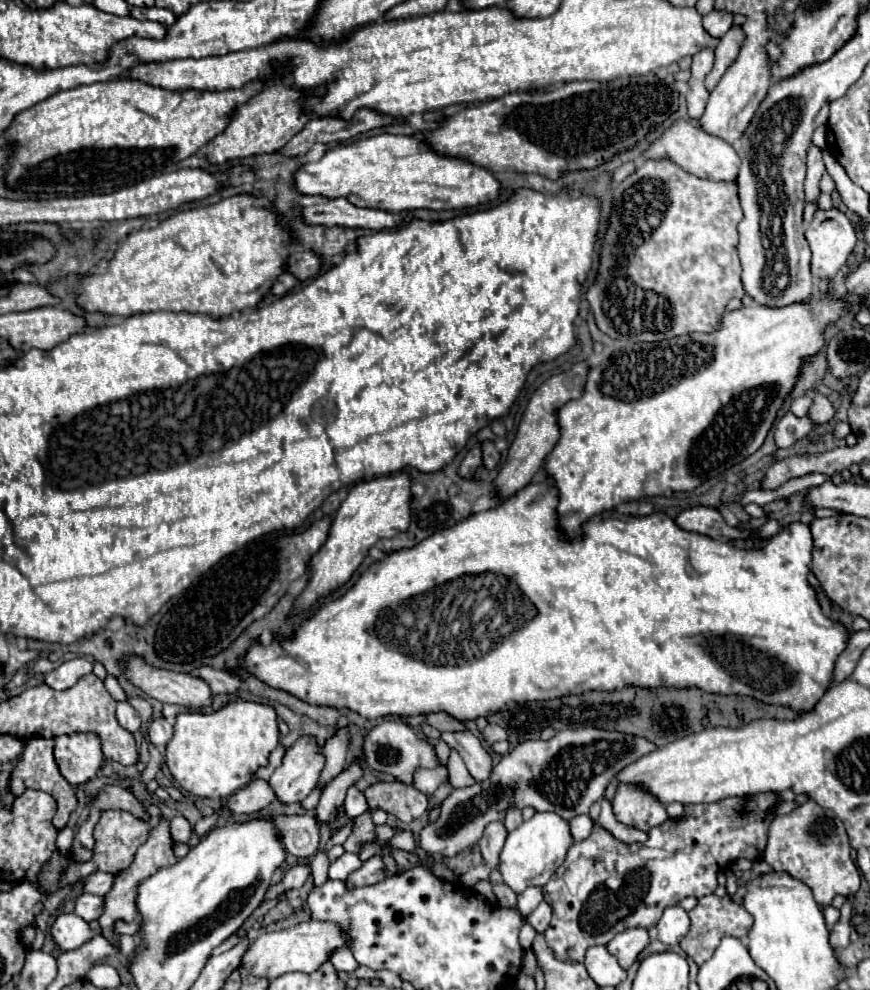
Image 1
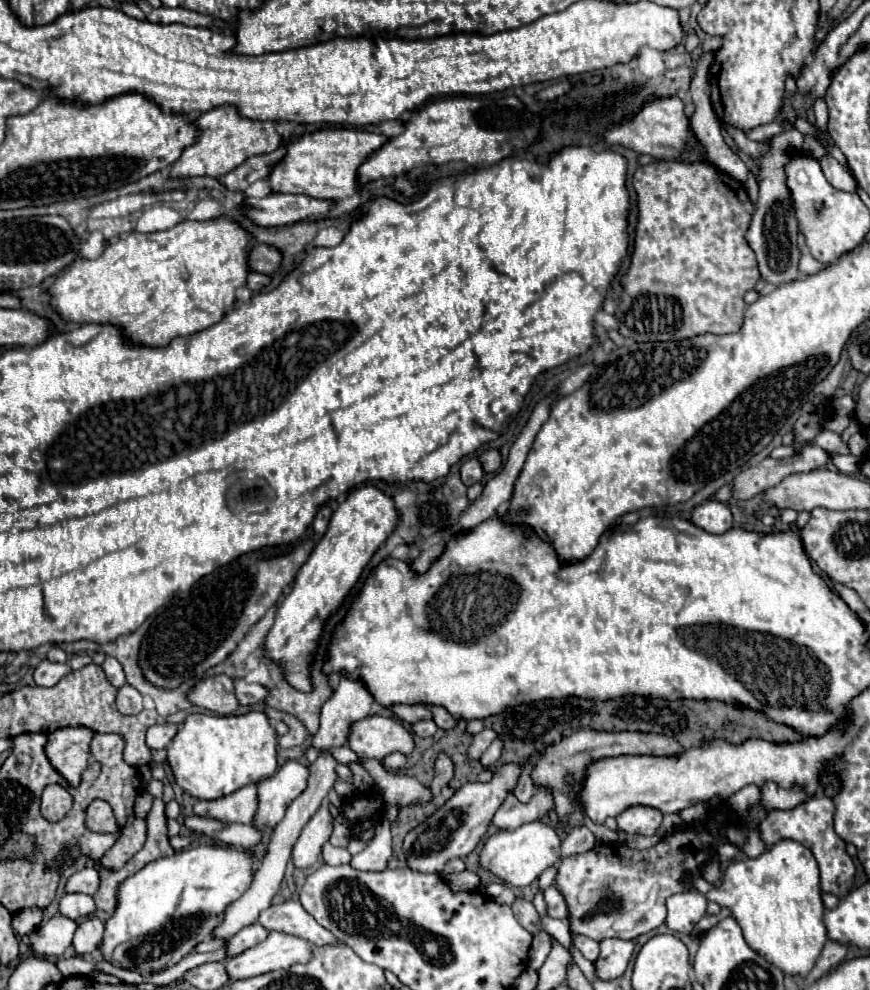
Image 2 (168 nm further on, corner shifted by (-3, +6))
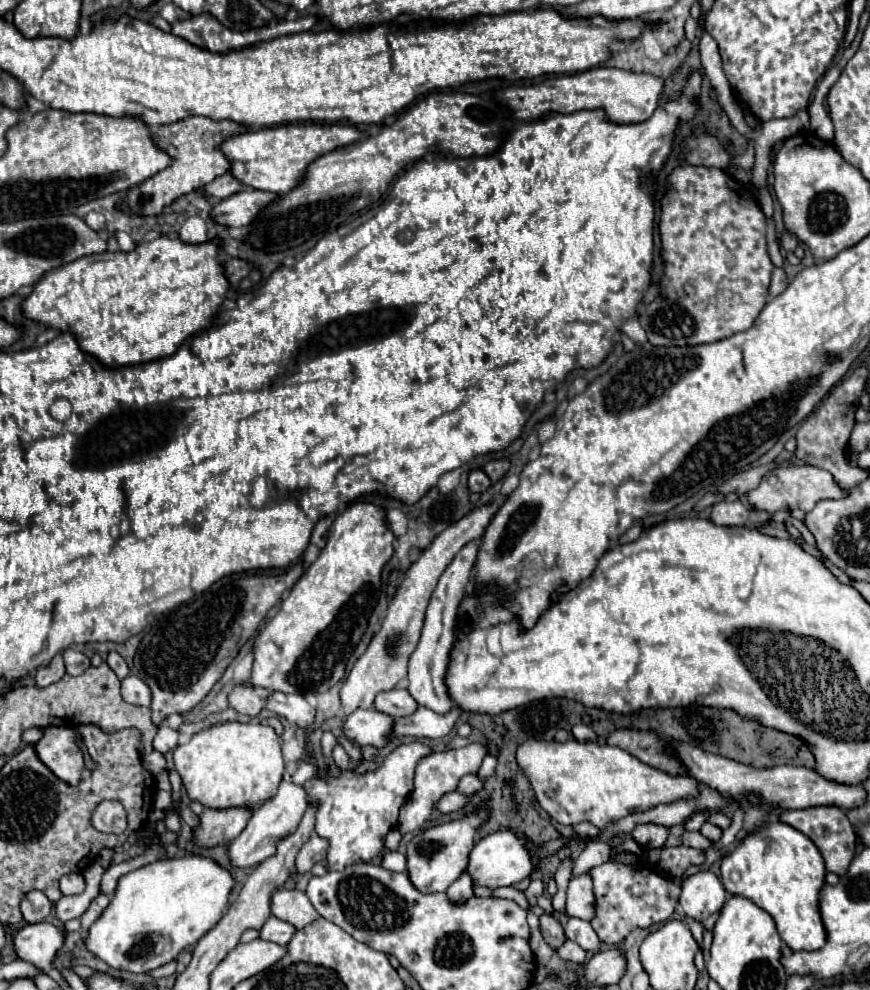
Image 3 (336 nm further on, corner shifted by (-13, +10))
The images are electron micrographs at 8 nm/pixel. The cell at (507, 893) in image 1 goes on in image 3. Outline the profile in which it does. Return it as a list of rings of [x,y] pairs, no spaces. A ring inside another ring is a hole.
[[[542,915],[542,917],[540,917],[540,931],[542,931],[542,935],[544,935],[544,941],[546,941],[554,951],[556,951],[558,947],[562,947],[564,941],[566,941],[566,935],[564,935],[562,925],[560,925],[554,917],[550,917],[550,915]]]

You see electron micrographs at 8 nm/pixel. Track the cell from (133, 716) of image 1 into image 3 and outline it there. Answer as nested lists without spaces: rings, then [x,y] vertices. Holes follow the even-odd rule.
[[[128,675],[126,679],[122,679],[122,699],[124,699],[126,703],[132,703],[132,705],[150,707],[152,693],[150,693],[148,685],[146,685],[140,677]]]

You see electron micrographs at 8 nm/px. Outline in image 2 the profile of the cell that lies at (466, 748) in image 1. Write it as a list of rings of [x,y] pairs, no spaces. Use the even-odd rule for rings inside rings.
[[[426,705],[426,707],[434,713],[434,723],[438,725],[438,729],[450,731],[456,727],[456,719],[444,707],[438,707],[438,705]]]

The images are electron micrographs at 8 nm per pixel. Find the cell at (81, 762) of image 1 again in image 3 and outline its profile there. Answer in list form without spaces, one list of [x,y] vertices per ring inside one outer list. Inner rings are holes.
[[[48,727],[44,731],[44,737],[34,745],[38,759],[64,783],[68,785],[78,785],[82,779],[82,771],[84,771],[84,759],[82,759],[82,751],[76,745],[76,733],[70,727]]]

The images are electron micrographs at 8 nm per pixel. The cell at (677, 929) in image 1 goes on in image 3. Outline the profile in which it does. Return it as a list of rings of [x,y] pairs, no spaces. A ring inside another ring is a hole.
[[[698,871],[682,881],[680,907],[686,915],[704,921],[724,907],[728,893],[712,871]]]

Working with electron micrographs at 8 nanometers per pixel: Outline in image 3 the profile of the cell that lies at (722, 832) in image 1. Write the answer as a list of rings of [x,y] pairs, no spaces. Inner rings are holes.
[[[602,863],[590,869],[594,881],[594,895],[596,895],[596,917],[590,921],[594,931],[604,943],[620,945],[626,935],[636,927],[650,927],[662,921],[668,921],[678,905],[680,885],[672,881],[668,875],[660,875],[656,871],[648,871],[644,867],[634,869],[622,863]]]

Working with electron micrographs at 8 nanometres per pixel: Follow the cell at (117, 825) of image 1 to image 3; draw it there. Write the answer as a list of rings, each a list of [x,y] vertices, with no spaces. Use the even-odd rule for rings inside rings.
[[[102,801],[92,817],[92,825],[102,833],[122,831],[122,805],[118,801]]]

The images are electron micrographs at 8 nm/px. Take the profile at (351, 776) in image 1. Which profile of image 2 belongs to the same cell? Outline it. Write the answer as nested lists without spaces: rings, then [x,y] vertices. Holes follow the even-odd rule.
[[[324,803],[312,815],[308,825],[302,829],[298,841],[294,843],[292,859],[294,859],[296,867],[306,869],[306,867],[310,867],[318,859],[318,855],[322,851],[322,845],[332,835],[332,823],[334,823],[334,817],[332,817],[332,813],[328,809],[328,803]]]

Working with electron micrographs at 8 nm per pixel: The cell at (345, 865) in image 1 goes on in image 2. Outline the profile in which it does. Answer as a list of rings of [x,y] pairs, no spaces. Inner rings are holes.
[[[380,819],[376,823],[376,837],[364,851],[352,857],[350,865],[358,871],[384,871],[390,857],[392,857],[390,823],[386,819]]]

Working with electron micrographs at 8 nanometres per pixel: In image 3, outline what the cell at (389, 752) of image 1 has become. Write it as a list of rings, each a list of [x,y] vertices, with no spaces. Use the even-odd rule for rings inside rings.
[[[358,709],[344,719],[342,733],[360,747],[384,747],[390,739],[394,719],[376,709]]]

